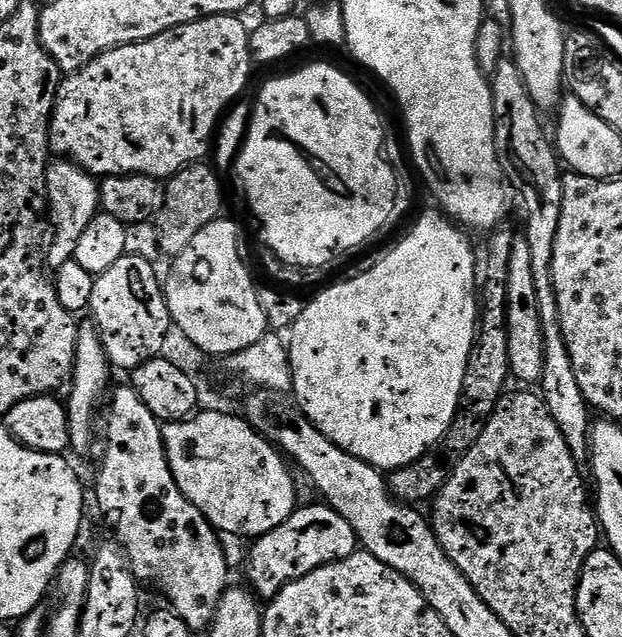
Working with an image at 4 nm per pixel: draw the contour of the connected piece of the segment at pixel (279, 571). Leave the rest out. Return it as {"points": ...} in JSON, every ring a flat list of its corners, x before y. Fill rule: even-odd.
{"points":[[326,504,319,506,300,505,273,532,262,534,254,539,251,555,247,558,247,578,250,589,260,599,270,600,293,580,327,566,331,562,345,560,356,553,357,539,355,529,343,517]]}

